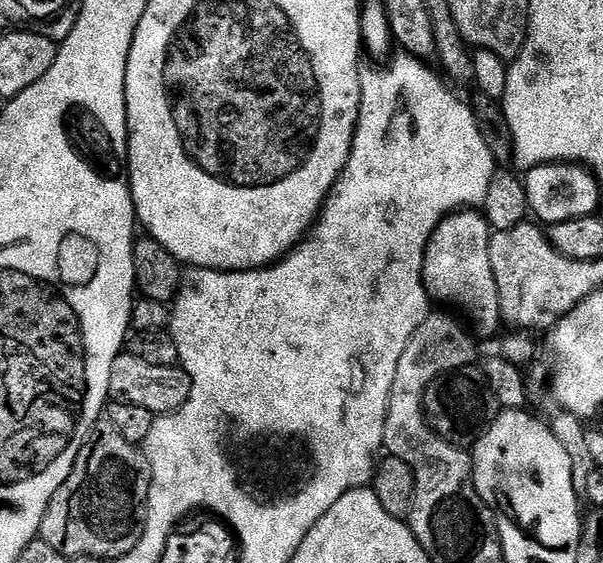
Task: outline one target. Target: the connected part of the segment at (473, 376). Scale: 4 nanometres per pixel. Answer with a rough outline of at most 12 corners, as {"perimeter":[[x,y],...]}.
{"perimeter":[[483,369],[438,376],[424,418],[442,440],[475,447],[498,413]]}

